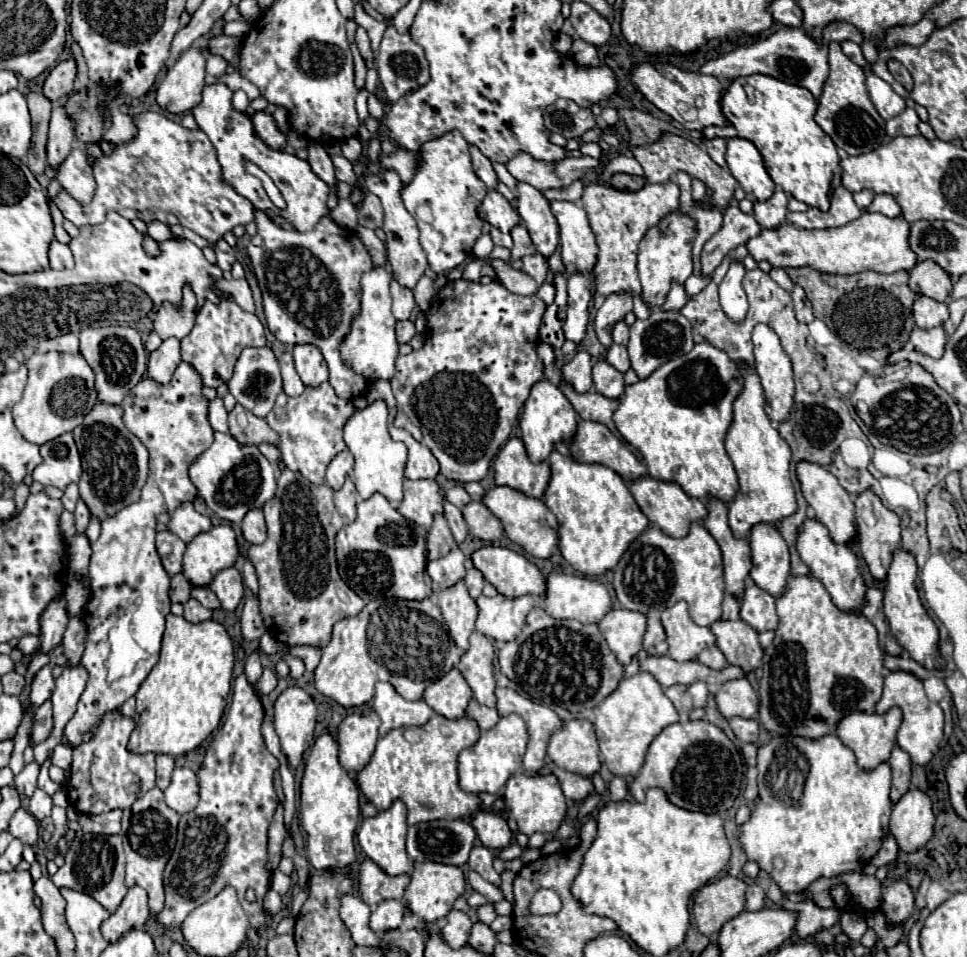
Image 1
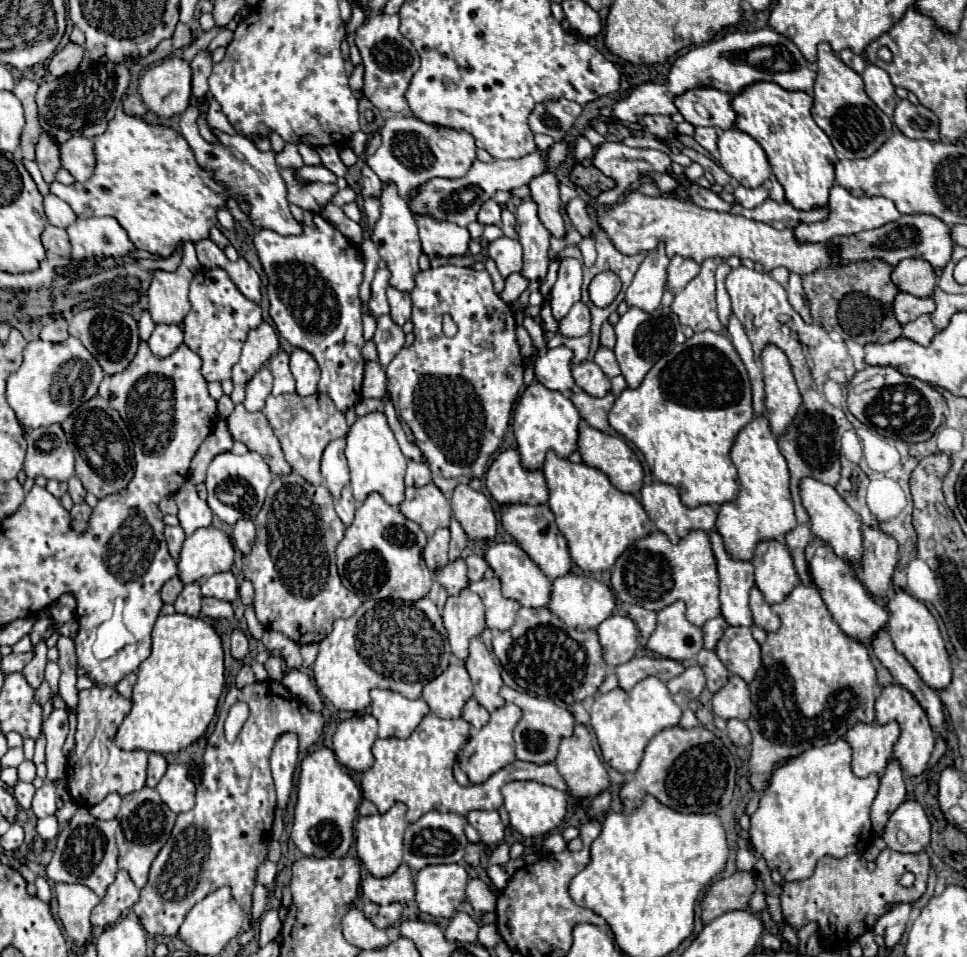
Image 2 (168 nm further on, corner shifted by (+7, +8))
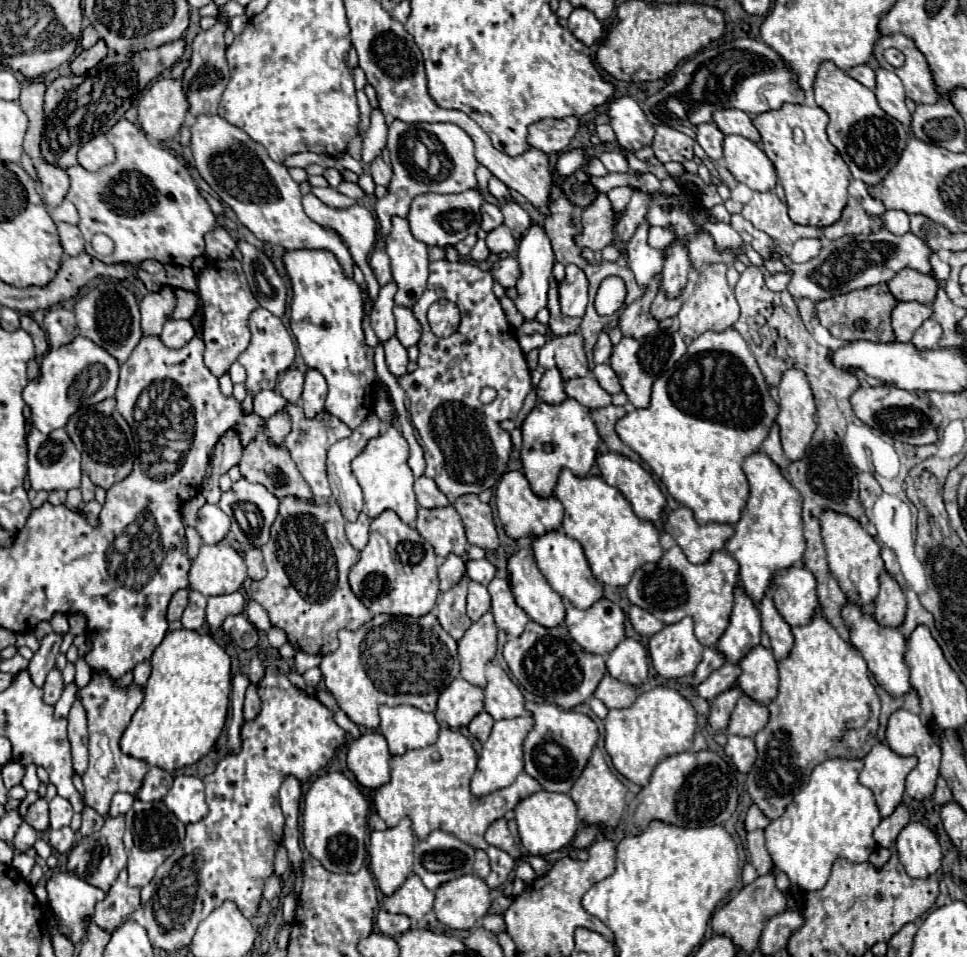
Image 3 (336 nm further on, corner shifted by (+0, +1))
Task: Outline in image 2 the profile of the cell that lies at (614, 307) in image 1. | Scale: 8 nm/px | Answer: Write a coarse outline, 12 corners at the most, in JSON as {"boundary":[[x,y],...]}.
{"boundary":[[578,301],[560,321],[566,337],[582,337],[590,333],[590,309]]}

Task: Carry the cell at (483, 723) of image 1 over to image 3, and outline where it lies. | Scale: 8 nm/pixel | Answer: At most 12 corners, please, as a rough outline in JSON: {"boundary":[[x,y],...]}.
{"boundary":[[489,712],[477,714],[469,732],[483,744],[493,728]]}

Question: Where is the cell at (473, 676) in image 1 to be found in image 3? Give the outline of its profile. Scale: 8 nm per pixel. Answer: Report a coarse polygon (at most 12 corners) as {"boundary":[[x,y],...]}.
{"boundary":[[487,664],[485,710],[495,718],[527,716],[525,698],[495,664]]}

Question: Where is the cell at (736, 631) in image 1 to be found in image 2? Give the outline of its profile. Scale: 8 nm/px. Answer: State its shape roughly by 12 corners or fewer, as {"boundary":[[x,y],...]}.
{"boundary":[[728,627],[716,653],[726,669],[750,683],[760,645],[750,627]]}

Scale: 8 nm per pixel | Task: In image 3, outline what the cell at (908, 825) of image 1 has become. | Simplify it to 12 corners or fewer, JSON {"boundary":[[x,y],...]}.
{"boundary":[[921,822],[907,824],[895,848],[911,878],[941,868],[941,846]]}

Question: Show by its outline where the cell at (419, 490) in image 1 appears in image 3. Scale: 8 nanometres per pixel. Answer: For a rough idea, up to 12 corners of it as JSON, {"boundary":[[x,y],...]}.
{"boundary":[[453,506],[419,508],[417,532],[439,558],[467,556],[461,516]]}

